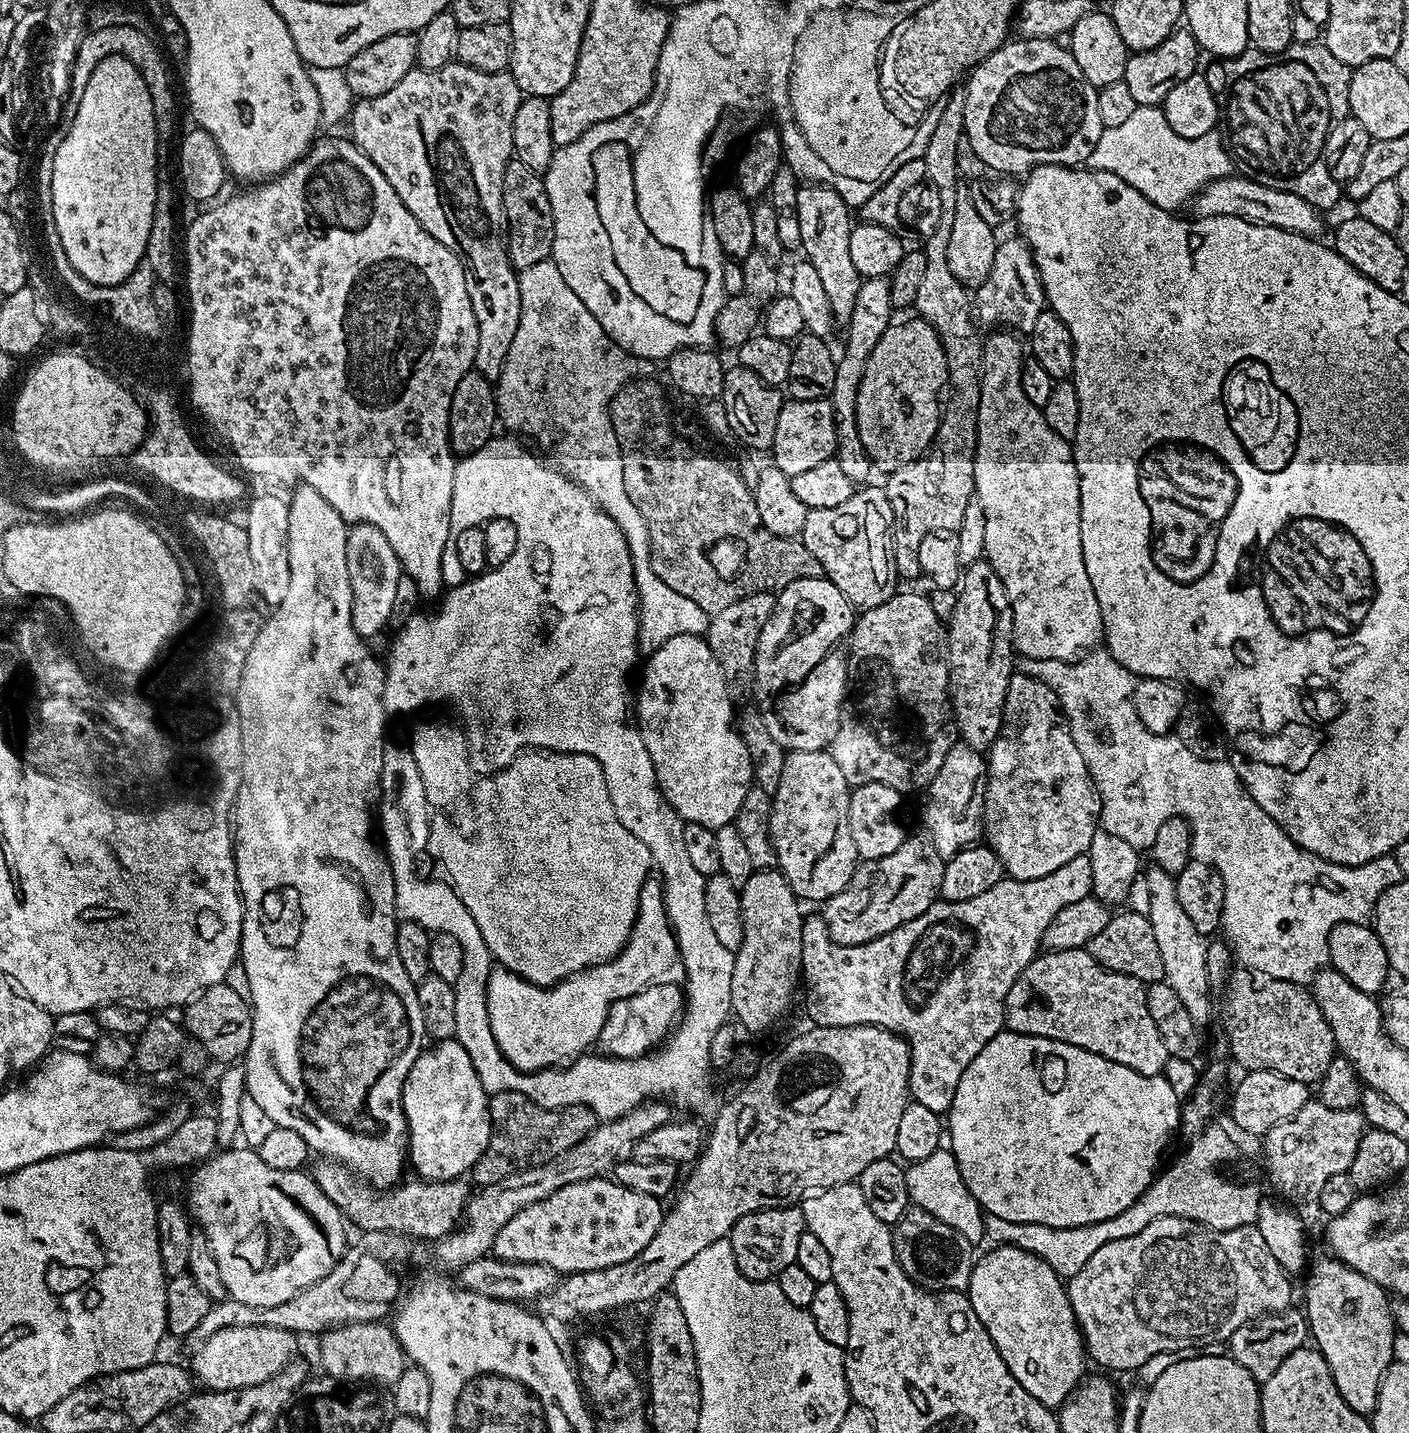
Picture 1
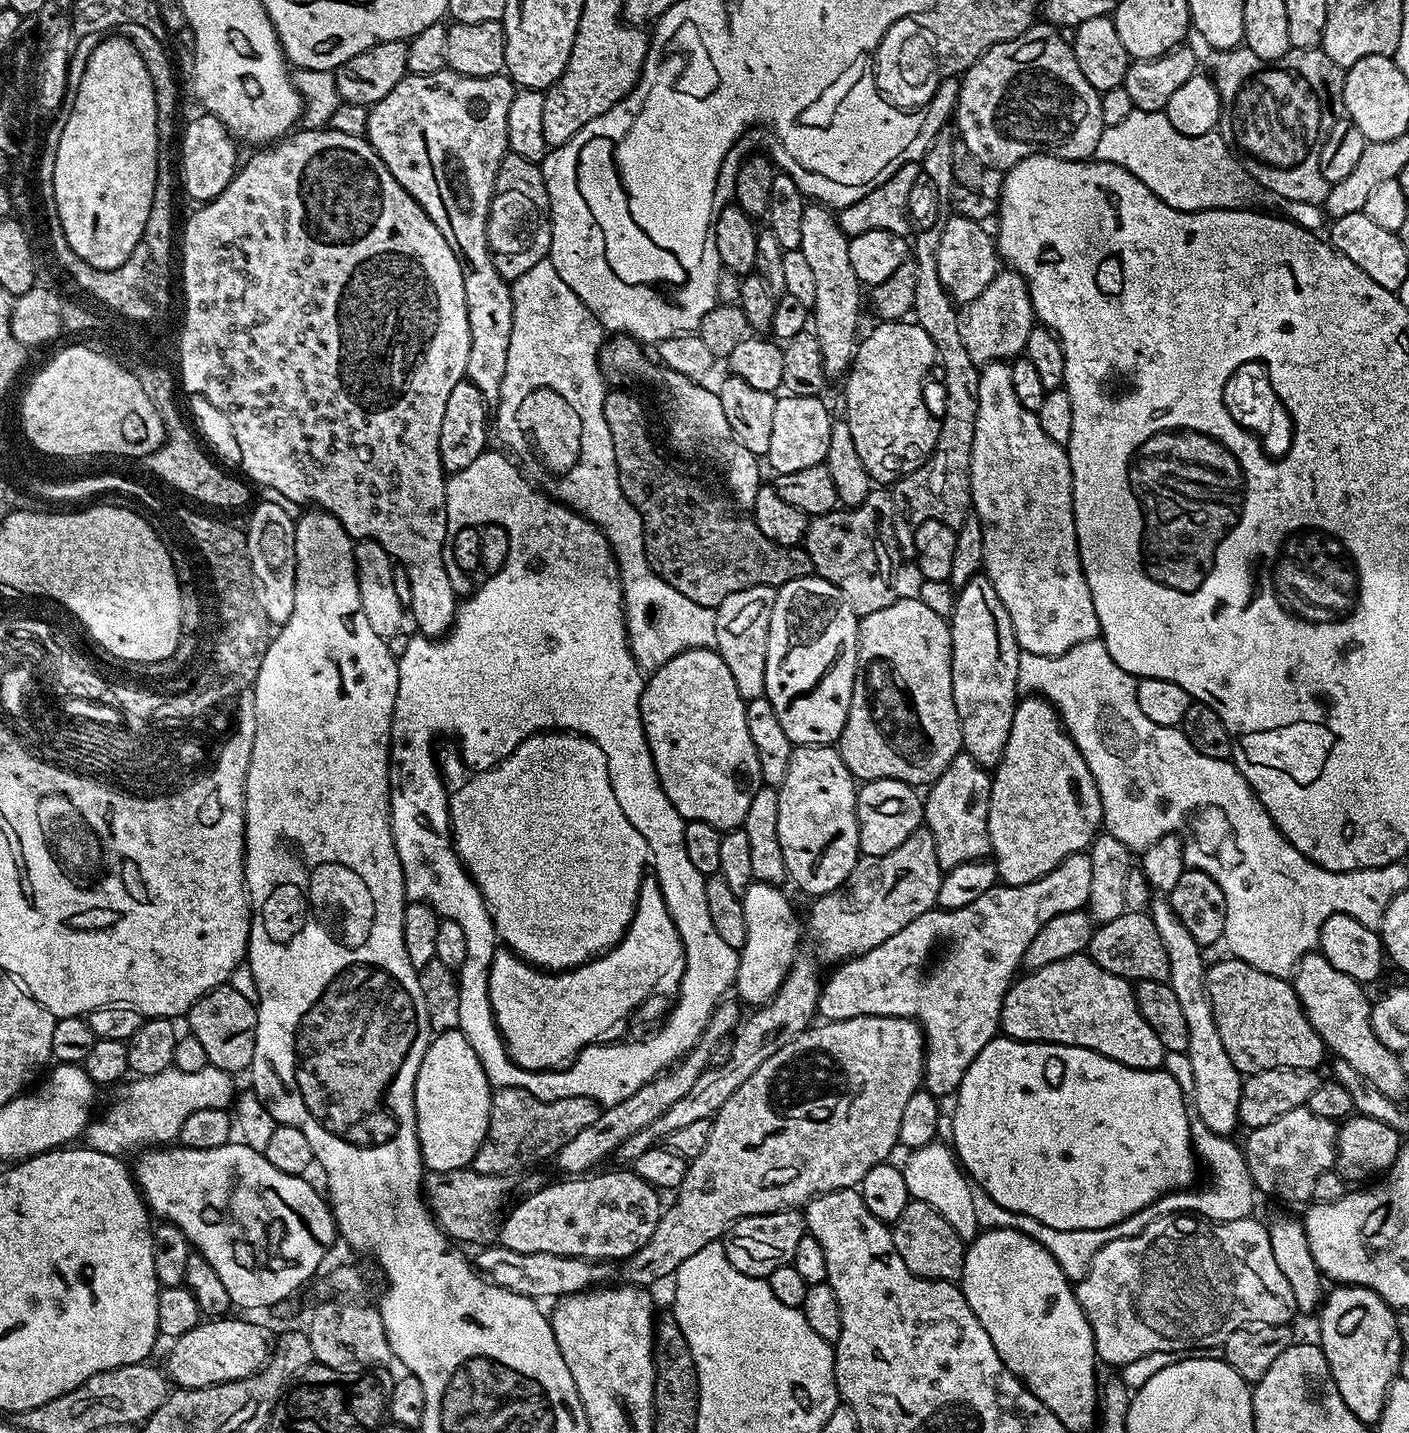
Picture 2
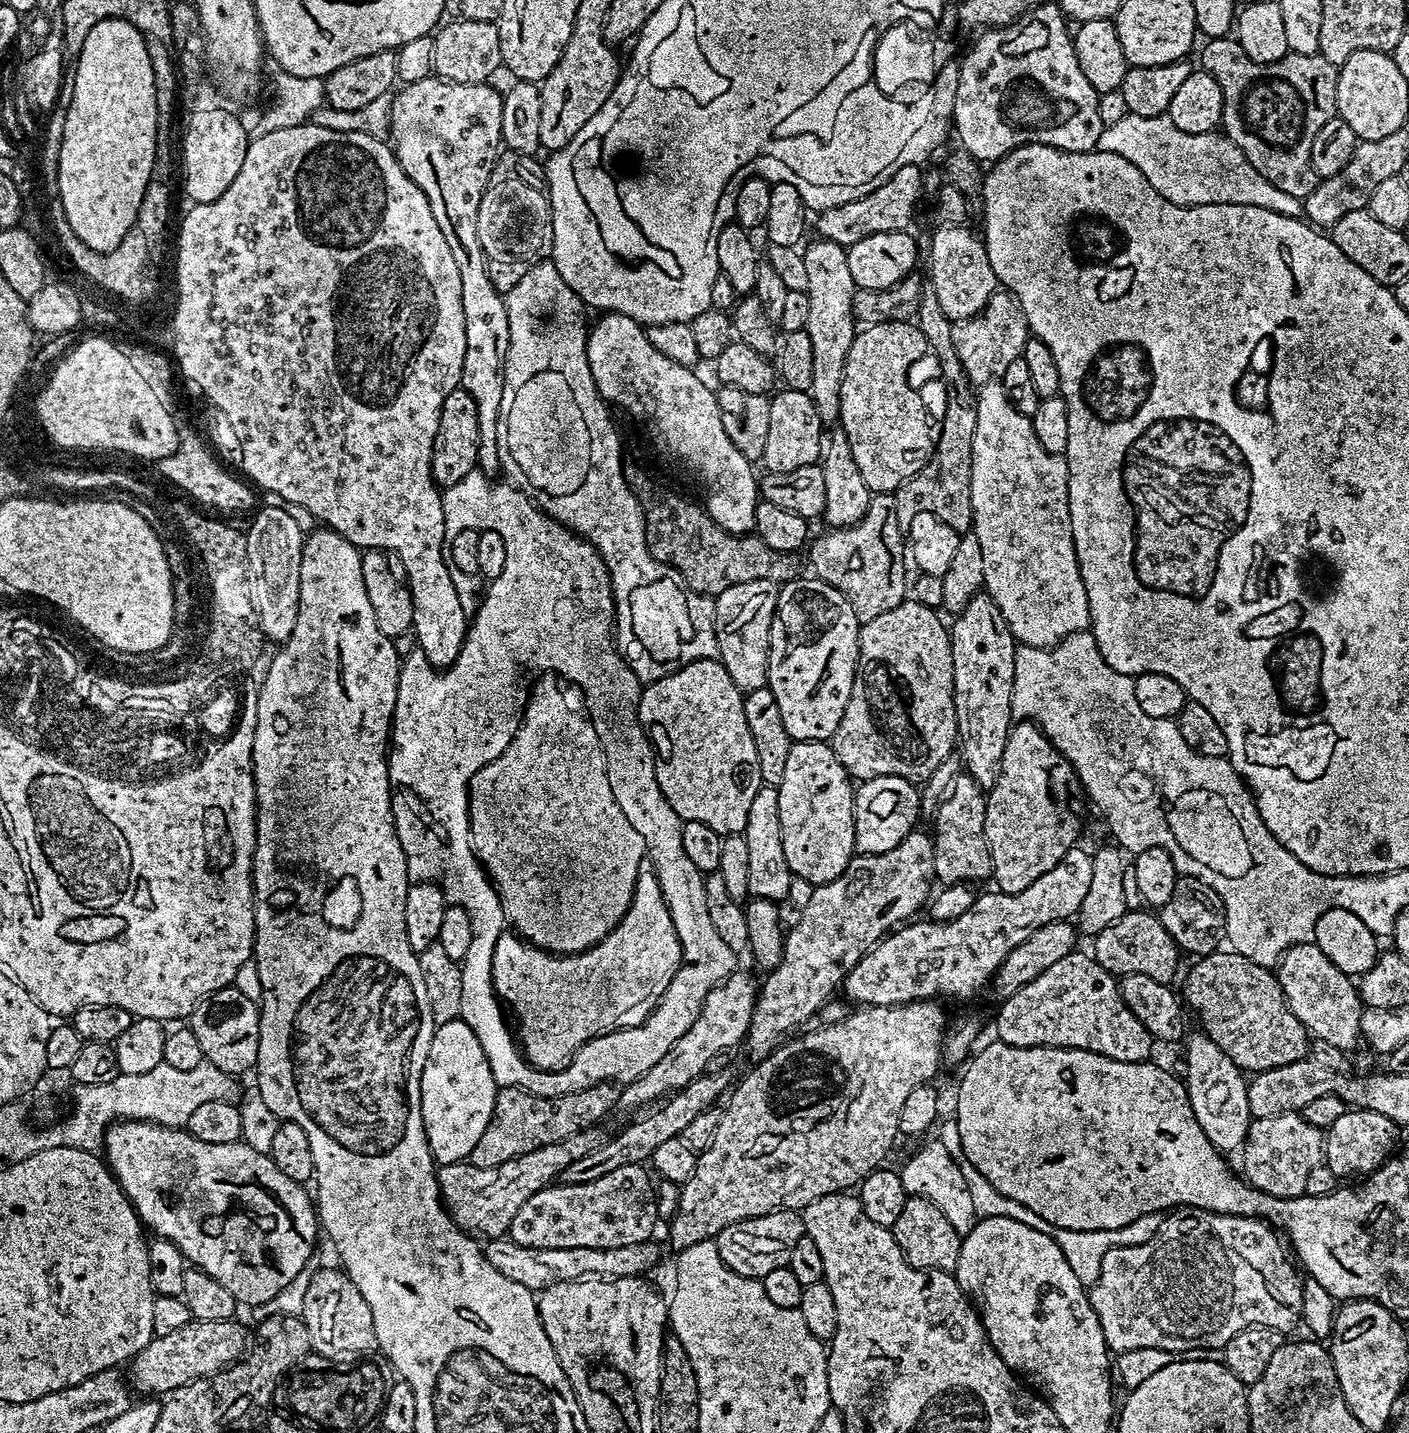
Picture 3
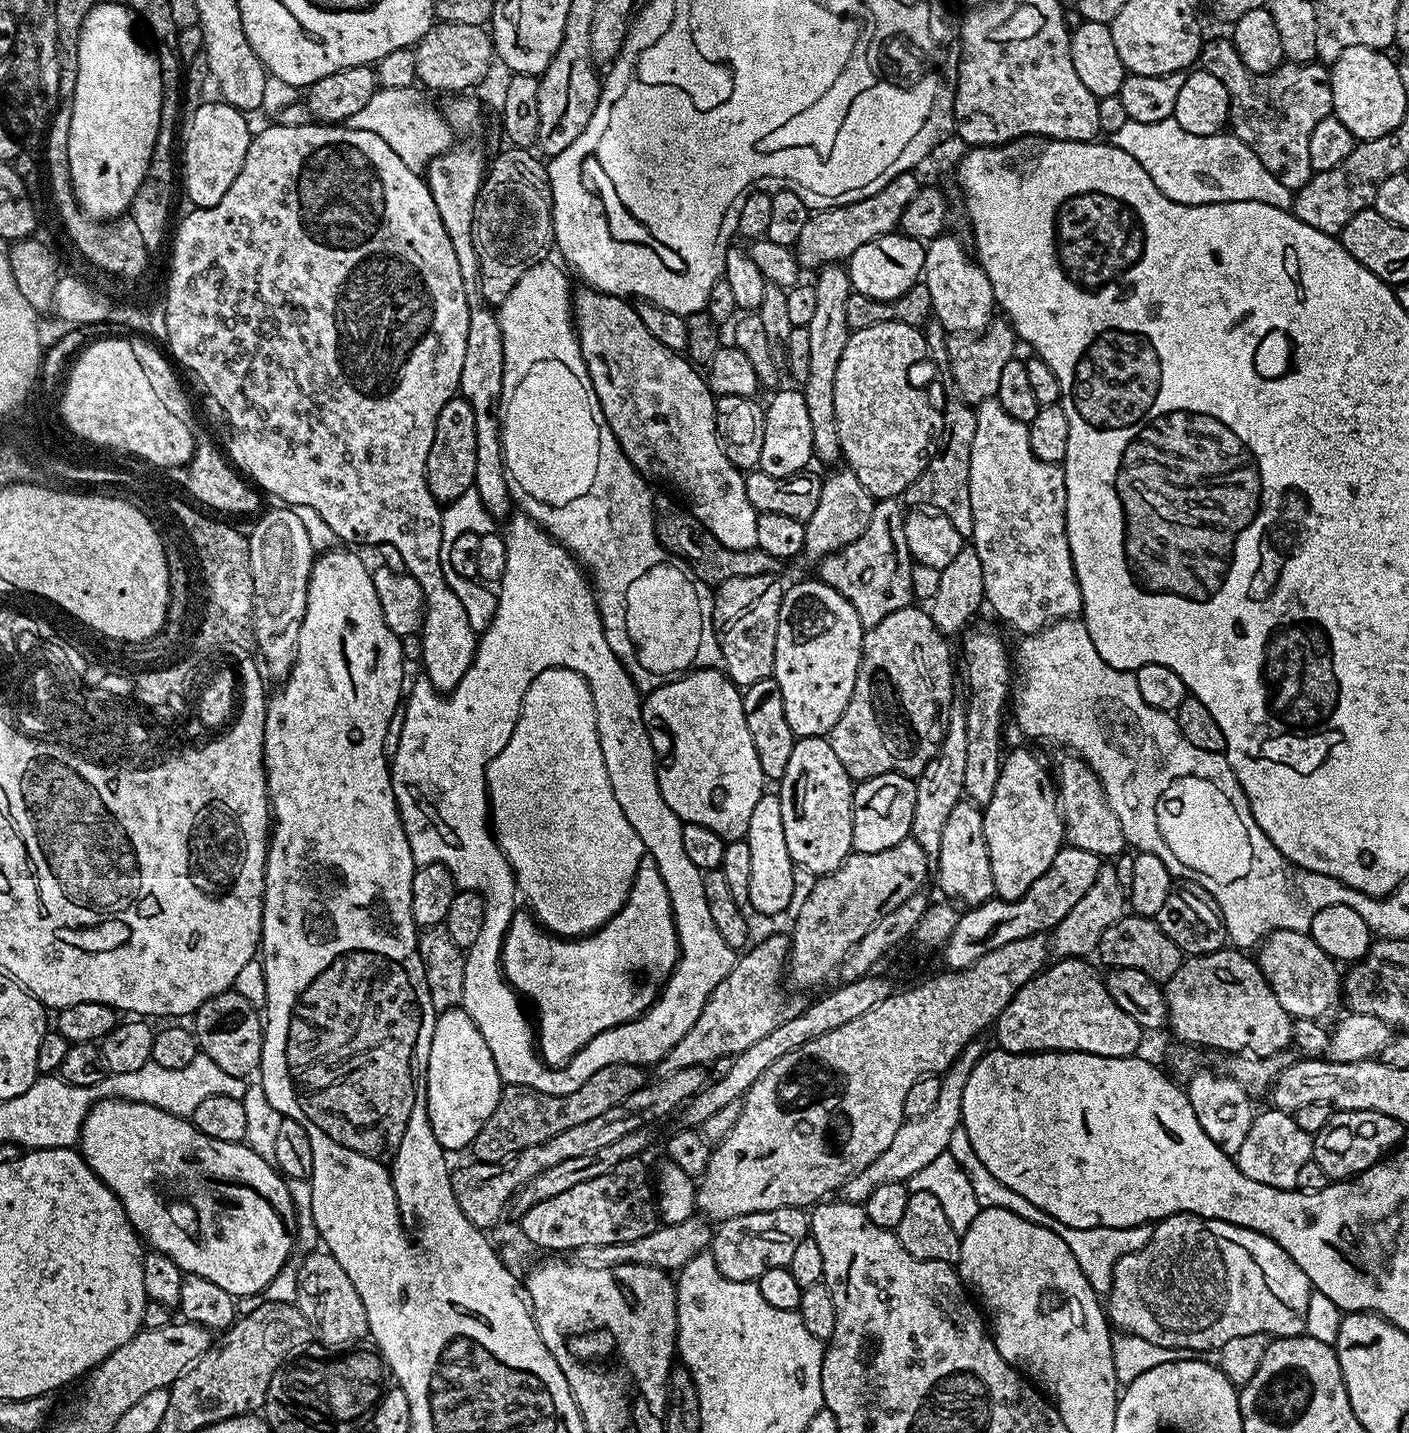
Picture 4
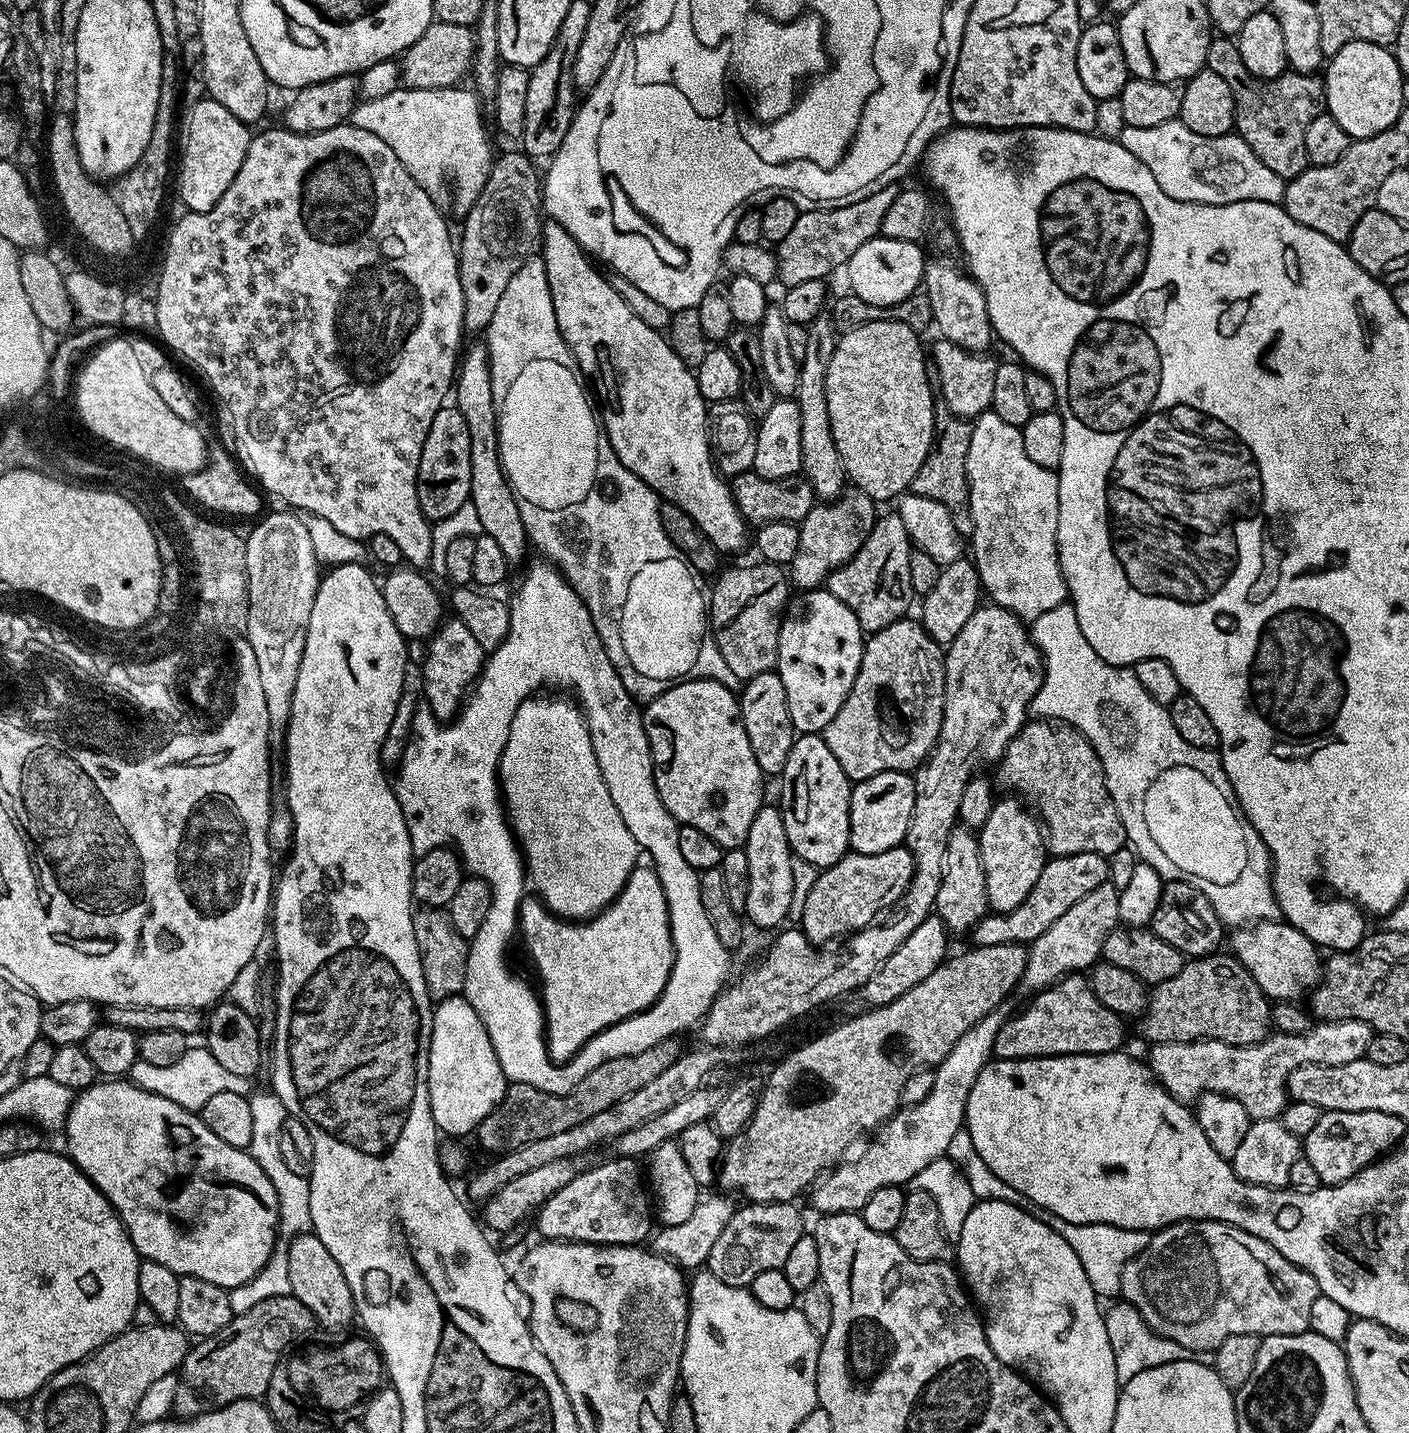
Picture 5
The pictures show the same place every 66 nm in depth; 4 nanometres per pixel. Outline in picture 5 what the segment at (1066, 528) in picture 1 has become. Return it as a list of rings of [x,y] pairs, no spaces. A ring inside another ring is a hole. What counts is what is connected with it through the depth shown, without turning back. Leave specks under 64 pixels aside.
[[[990,410],[975,417],[972,424],[966,470],[974,522],[970,556],[980,575],[981,589],[991,603],[1010,610],[1019,620],[1037,620],[1069,599],[1056,541],[1060,477],[1053,469],[1035,464],[1022,446],[1020,429],[1002,422]]]

